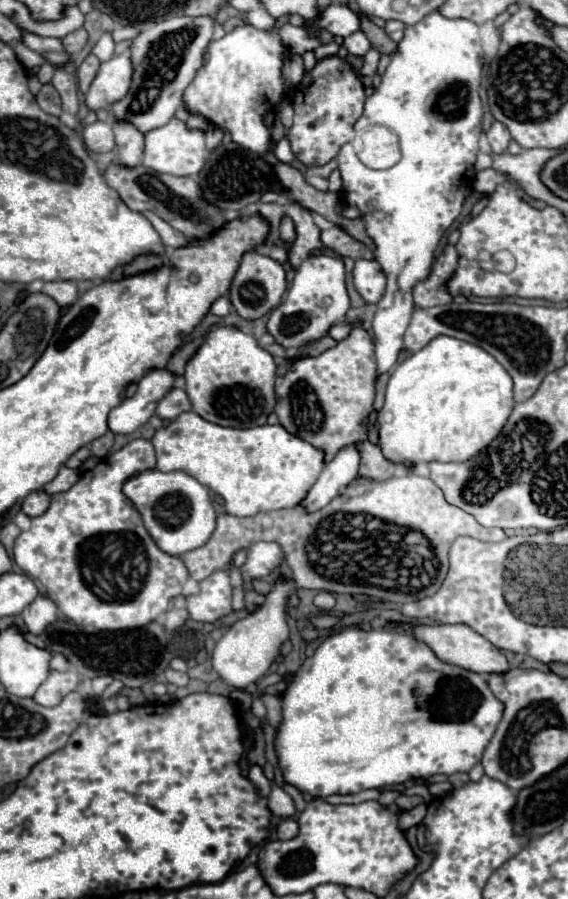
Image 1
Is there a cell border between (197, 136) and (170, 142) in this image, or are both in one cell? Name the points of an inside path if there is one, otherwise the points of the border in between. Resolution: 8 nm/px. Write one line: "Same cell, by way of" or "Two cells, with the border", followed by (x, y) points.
Same cell, by way of (183, 147)

